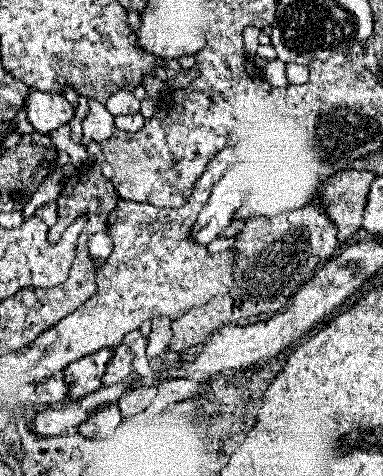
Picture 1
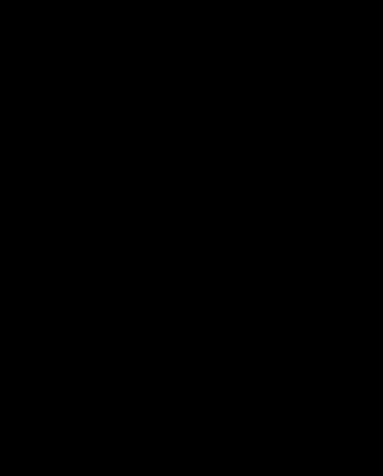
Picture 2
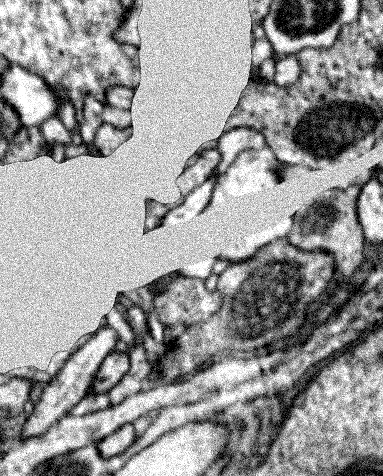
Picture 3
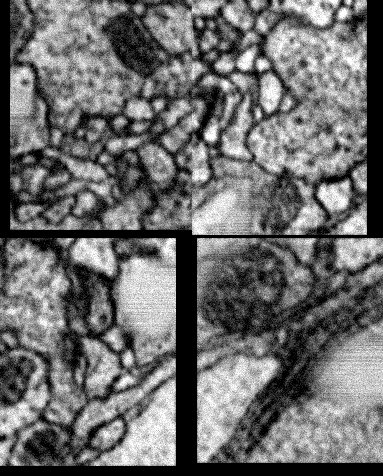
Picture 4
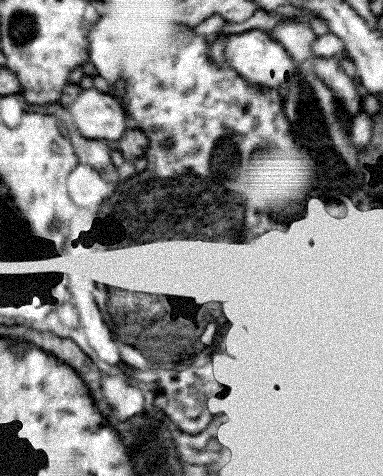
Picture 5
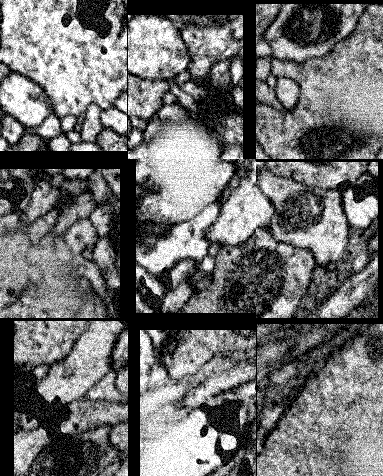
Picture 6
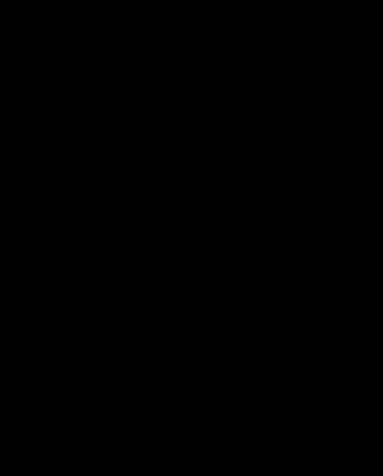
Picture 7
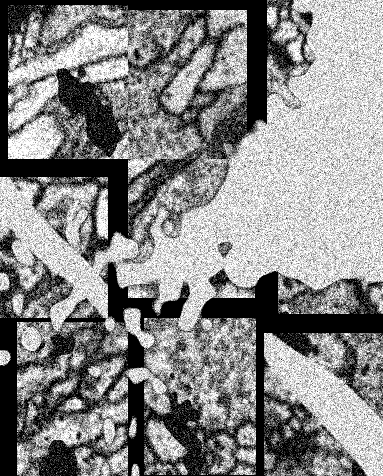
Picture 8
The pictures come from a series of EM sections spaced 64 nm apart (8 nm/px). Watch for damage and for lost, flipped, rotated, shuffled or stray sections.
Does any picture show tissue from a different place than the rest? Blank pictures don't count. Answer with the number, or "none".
5

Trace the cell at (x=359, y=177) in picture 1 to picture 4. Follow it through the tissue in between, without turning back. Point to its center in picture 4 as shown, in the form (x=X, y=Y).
(x=282, y=211)

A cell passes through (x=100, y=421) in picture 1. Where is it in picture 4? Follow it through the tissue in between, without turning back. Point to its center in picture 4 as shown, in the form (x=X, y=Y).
(x=110, y=434)

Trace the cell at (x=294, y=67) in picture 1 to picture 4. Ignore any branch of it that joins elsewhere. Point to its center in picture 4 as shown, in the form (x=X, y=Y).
(x=272, y=89)

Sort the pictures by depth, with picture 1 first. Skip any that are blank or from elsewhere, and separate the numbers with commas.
1, 8, 3, 6, 4

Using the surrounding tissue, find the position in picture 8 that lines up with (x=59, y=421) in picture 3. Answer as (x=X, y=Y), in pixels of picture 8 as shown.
(x=60, y=415)

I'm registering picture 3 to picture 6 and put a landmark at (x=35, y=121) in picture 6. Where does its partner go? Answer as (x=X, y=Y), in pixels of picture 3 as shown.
(x=32, y=119)

